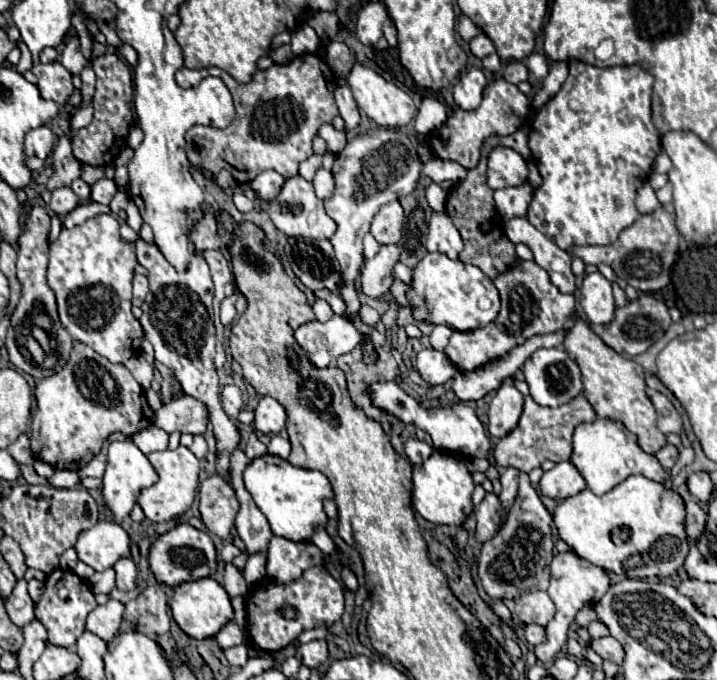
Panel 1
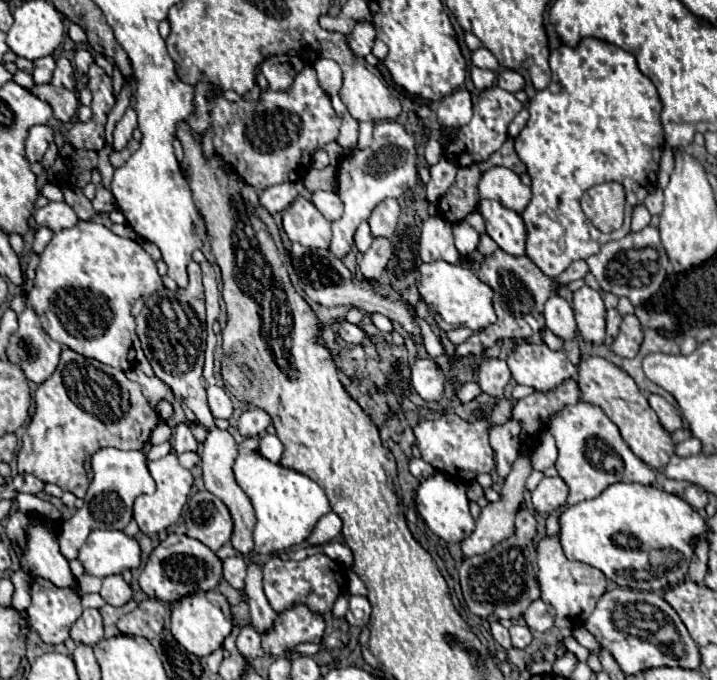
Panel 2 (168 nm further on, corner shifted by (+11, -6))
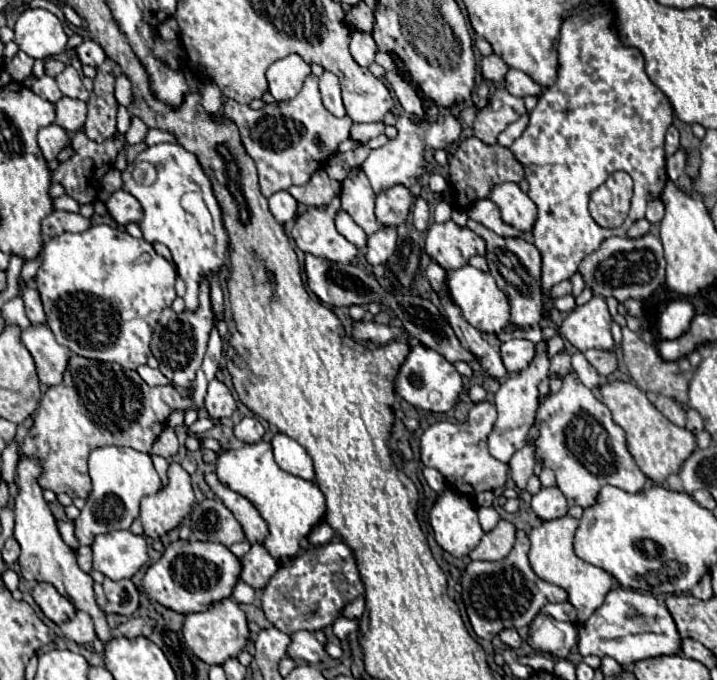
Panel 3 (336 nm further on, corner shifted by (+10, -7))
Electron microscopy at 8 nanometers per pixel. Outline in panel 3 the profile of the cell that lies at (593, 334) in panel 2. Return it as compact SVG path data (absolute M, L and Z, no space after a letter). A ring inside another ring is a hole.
M593 295L593 299L581 307L575 307L561 323L559 333L579 351L587 349L613 349L611 339L611 315L605 299Z

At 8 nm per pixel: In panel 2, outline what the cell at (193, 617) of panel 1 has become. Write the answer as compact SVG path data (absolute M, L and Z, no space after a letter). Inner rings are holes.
M198 592L184 596L182 600L172 604L170 632L190 654L196 654L200 658L210 656L214 650L222 648L222 642L226 640L226 636L230 636L232 628L234 618L230 612L230 604L220 592Z

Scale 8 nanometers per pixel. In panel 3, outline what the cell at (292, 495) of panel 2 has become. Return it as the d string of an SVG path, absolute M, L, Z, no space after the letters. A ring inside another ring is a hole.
M267 441L249 443L237 451L227 451L219 455L215 473L225 487L249 499L259 515L267 521L269 533L263 545L275 559L297 555L299 541L325 519L327 505L321 489L313 481L305 481L301 477L289 475L287 471L281 471L281 467L273 459L273 449Z

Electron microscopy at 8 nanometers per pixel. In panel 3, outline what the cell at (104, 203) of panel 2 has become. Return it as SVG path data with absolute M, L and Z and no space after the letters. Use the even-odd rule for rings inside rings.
M115 191L115 193L111 193L109 199L105 201L105 205L107 205L107 211L111 213L111 217L119 225L139 223L141 221L141 205L127 191Z

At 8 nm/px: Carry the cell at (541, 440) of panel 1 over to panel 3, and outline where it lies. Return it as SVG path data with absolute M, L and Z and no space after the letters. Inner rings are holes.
M557 355L557 357L553 357L551 367L549 367L549 375L563 379L569 371L571 371L571 357L569 355Z

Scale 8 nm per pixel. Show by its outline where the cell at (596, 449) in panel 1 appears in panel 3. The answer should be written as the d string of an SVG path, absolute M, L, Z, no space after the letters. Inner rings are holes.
M571 371L559 393L539 399L537 423L541 435L537 441L537 455L545 467L557 475L557 485L565 493L569 505L589 507L603 485L615 485L627 493L639 493L647 477L635 465L625 445L625 433L611 419L611 411L587 389Z

